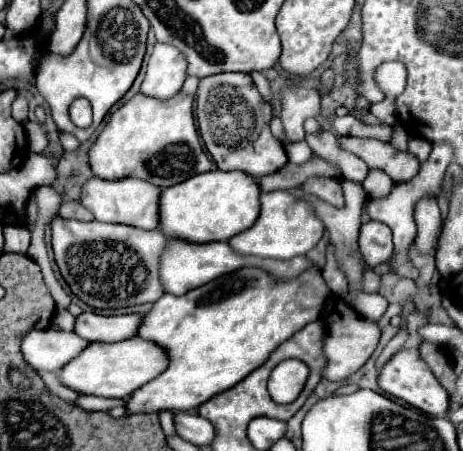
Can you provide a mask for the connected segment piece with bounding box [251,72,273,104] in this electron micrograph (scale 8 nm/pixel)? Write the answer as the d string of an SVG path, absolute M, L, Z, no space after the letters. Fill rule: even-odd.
M251 72L251 78L253 78L253 82L255 82L255 86L257 86L259 94L263 96L263 100L265 100L267 104L271 104L273 94L271 94L271 90L269 90L269 80L267 80L261 72Z

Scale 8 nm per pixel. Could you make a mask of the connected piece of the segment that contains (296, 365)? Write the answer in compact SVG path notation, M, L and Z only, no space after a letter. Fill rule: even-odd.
M283 360L269 376L269 394L277 404L293 402L299 392L303 390L303 384L309 376L307 364L301 360Z

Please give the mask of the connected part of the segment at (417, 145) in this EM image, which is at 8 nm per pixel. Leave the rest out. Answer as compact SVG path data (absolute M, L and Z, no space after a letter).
M413 136L413 138L409 138L407 152L411 152L419 162L423 162L423 160L427 160L427 156L429 156L429 152L431 152L431 142Z

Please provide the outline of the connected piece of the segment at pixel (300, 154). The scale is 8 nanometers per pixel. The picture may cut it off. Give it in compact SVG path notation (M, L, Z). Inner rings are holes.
M305 140L287 146L287 158L289 158L289 162L293 162L293 164L303 164L303 162L307 162L307 160L311 158L311 154L313 154L313 152L311 152L311 148L307 146Z

